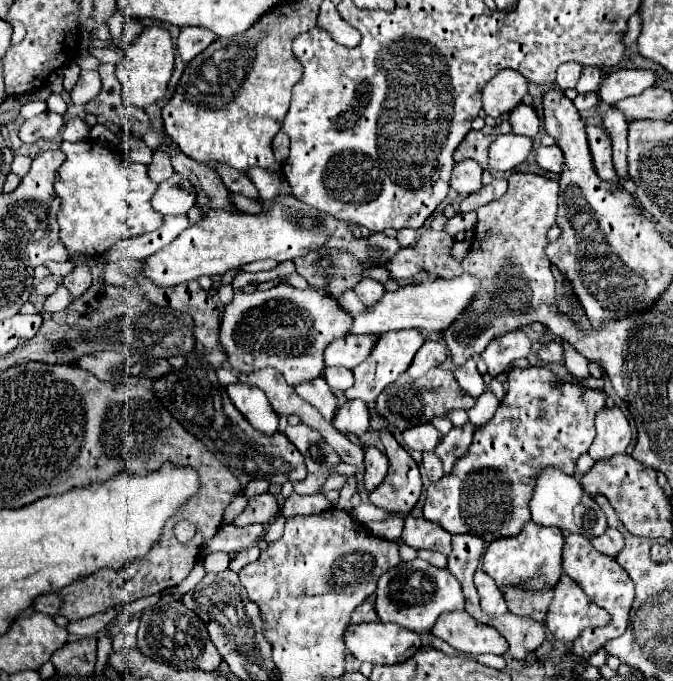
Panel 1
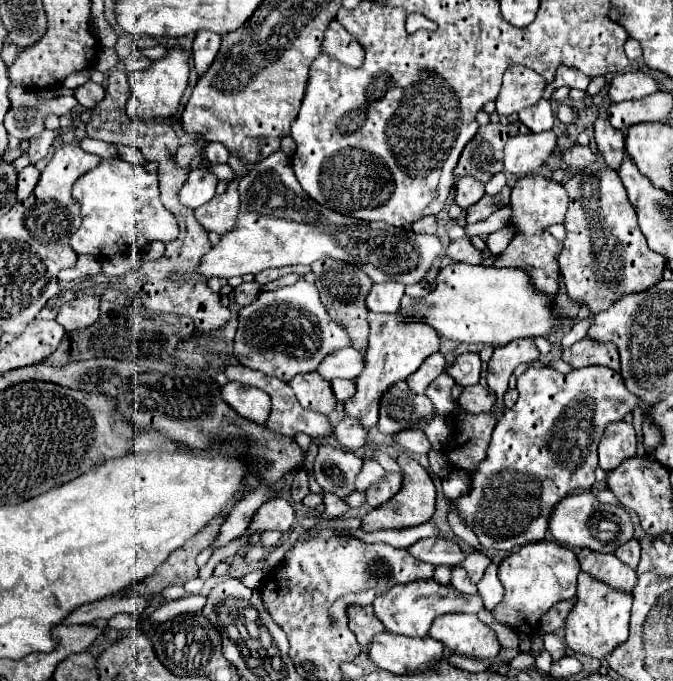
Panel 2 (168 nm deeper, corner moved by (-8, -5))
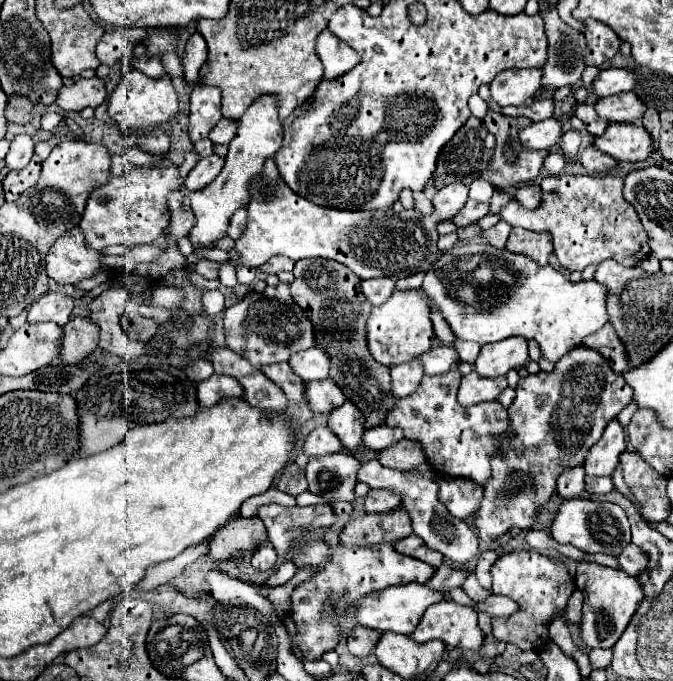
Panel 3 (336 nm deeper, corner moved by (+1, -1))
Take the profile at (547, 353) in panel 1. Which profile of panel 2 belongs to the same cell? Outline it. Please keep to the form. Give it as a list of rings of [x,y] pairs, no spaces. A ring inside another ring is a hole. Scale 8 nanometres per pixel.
[[[580,339],[572,347],[564,349],[564,361],[574,369],[588,365],[604,365],[614,371],[620,371],[618,349],[614,343],[598,343],[594,339]]]

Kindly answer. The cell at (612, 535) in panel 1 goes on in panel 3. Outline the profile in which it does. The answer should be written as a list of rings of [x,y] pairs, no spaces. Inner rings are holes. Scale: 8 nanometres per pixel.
[[[629,543],[625,549],[623,549],[623,553],[621,555],[617,555],[617,561],[619,561],[619,565],[621,565],[621,569],[627,573],[627,575],[639,575],[643,569],[645,569],[645,565],[647,565],[647,555],[639,549],[639,547],[635,547],[633,543]]]

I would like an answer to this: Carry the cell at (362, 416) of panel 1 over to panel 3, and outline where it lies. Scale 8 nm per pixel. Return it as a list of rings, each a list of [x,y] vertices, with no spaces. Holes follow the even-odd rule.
[[[317,427],[315,431],[311,431],[303,445],[303,453],[307,457],[331,455],[331,453],[337,453],[339,449],[341,449],[339,437],[329,427]]]

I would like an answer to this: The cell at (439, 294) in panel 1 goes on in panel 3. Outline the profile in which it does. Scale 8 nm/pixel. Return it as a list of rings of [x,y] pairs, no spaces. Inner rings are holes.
[[[483,243],[455,245],[451,253],[441,255],[427,271],[421,289],[443,313],[457,339],[487,345],[519,335],[525,339],[535,339],[541,347],[541,353],[553,363],[557,363],[565,353],[577,347],[587,335],[601,329],[609,319],[605,309],[605,287],[601,287],[597,281],[573,283],[549,265],[539,267],[529,257],[509,253],[507,249],[495,251],[495,247]]]

